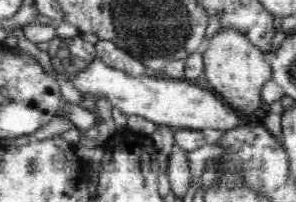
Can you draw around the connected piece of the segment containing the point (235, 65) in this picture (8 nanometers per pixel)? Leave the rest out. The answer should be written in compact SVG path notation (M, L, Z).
M224 27L206 40L202 53L206 80L213 86L212 92L216 96L244 116L254 115L256 110L262 108L261 88L271 79L272 67L258 46L254 46L234 27Z

